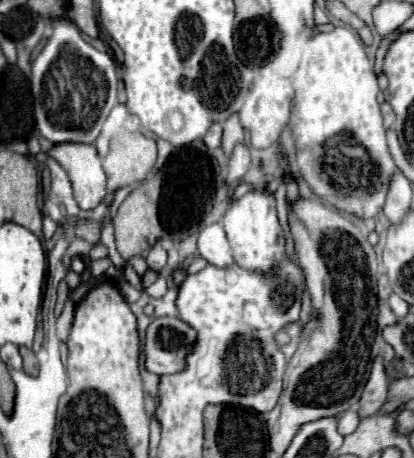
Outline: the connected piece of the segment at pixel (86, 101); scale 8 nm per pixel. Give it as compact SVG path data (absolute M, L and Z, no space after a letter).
M52 21L52 35L32 63L32 95L38 129L50 143L94 143L104 119L118 103L116 63L108 53L86 43L72 21Z

